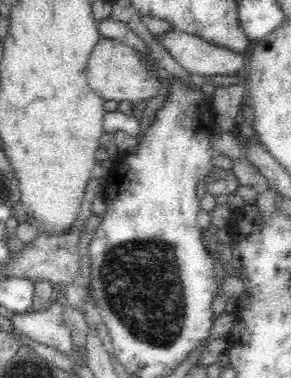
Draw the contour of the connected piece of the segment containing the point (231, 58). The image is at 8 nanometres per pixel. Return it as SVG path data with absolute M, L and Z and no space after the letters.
M170 29L164 34L154 34L154 37L182 68L199 79L238 74L247 61L243 53L212 44L181 30Z

